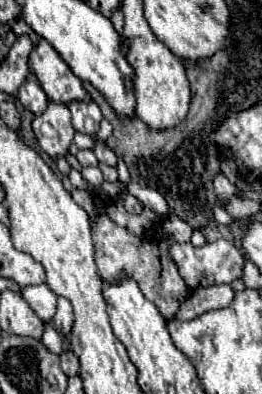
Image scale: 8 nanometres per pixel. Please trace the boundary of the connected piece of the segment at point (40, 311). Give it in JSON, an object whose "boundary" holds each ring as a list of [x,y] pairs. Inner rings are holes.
{"boundary":[[[45,283],[23,287],[21,297],[29,303],[29,307],[43,323],[49,323],[53,319],[53,313],[57,309],[57,295]]]}

